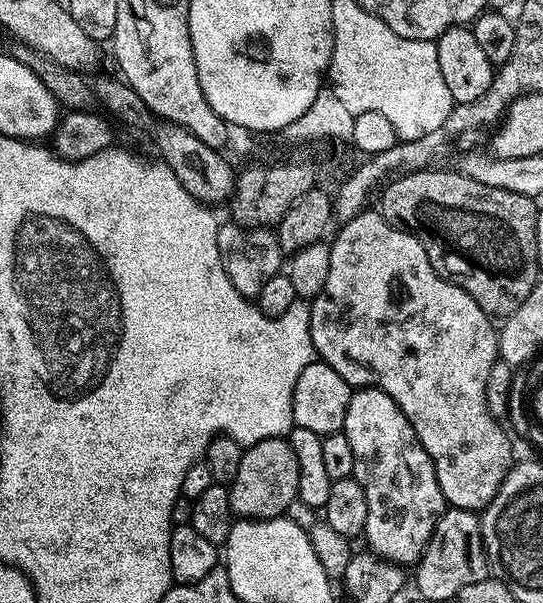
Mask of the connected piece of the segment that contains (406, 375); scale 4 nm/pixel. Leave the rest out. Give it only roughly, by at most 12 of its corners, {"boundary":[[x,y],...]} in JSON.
{"boundary":[[364,211],[309,301],[317,359],[381,388],[449,507],[516,460],[495,321]]}

